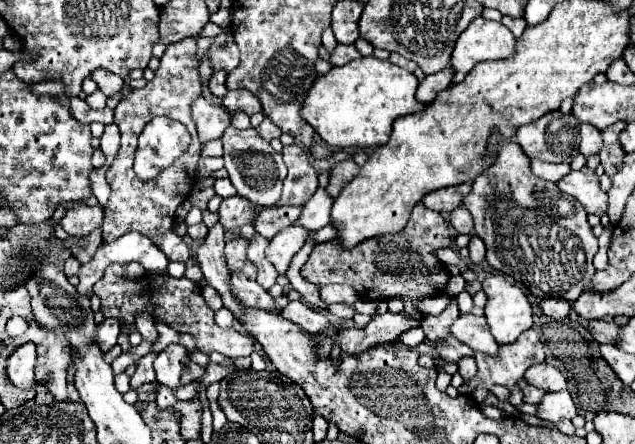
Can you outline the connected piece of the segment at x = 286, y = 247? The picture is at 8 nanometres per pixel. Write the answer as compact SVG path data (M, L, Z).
M288 226L270 240L270 246L266 248L266 258L274 264L278 274L286 274L292 262L292 256L302 248L306 238L308 238L308 232L304 228Z

